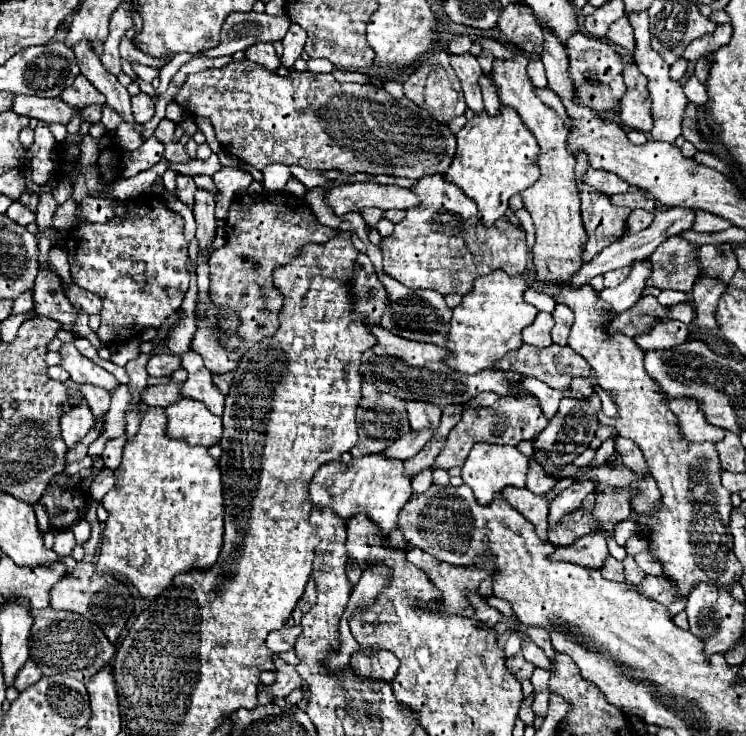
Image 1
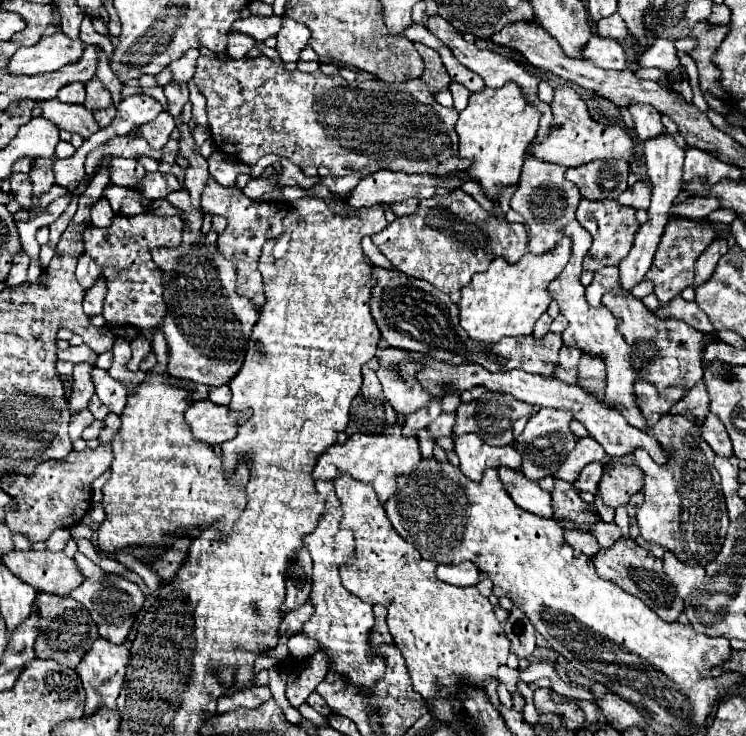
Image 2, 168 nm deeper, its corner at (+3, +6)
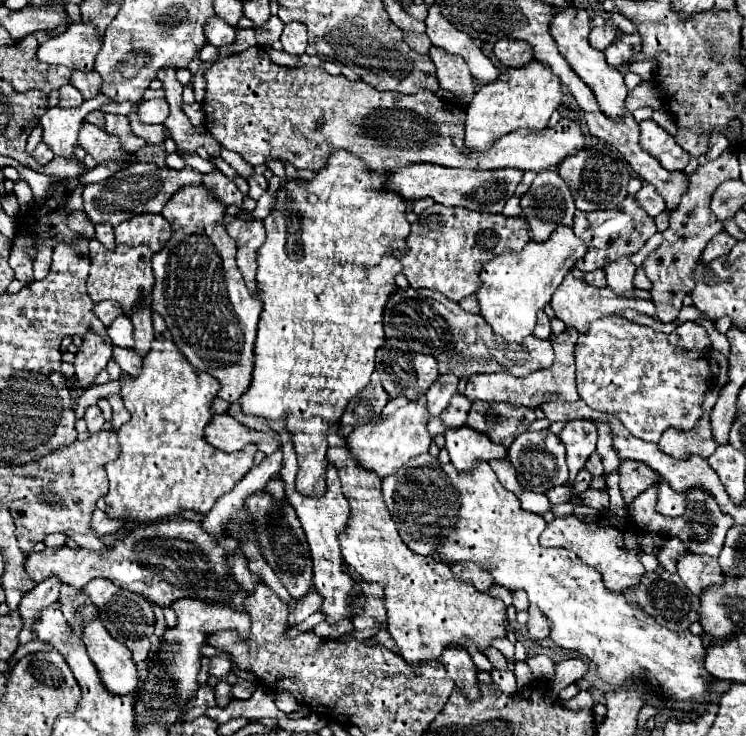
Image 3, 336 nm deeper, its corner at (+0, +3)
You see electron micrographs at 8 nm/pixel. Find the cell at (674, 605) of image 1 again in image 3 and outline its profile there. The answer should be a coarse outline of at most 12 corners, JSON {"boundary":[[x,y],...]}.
{"boundary":[[691,553],[677,561],[677,575],[693,595],[723,583],[717,559]]}

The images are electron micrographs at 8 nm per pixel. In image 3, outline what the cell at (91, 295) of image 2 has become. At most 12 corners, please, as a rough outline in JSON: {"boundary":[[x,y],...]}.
{"boundary":[[113,301],[95,303],[93,313],[105,327],[121,315]]}

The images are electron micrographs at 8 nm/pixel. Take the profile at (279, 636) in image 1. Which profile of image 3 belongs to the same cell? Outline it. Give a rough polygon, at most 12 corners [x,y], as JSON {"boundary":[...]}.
{"boundary":[[313,591],[295,605],[295,623],[317,613],[323,599]]}

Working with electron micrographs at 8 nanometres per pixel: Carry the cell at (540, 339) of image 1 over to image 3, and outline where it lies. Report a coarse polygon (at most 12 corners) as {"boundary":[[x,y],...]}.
{"boundary":[[539,313],[533,335],[539,339],[551,337],[549,317]]}

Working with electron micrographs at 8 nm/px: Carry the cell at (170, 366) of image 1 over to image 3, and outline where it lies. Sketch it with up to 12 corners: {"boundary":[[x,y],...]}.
{"boundary":[[113,347],[113,359],[119,367],[137,375],[143,359],[133,349]]}

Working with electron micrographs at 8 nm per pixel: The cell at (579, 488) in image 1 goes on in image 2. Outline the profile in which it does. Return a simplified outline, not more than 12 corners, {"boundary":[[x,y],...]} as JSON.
{"boundary":[[602,462],[584,466],[576,490],[596,492],[604,472]]}

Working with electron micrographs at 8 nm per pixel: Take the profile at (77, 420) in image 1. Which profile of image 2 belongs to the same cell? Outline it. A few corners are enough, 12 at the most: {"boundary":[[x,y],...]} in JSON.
{"boundary":[[94,362],[74,366],[70,412],[84,410],[94,394]]}

